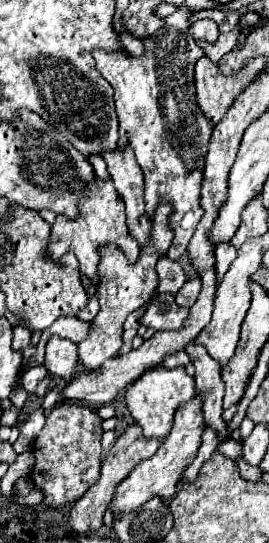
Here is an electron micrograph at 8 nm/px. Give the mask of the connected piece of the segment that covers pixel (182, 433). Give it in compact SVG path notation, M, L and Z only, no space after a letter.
M195 396L191 402L181 404L175 412L175 422L171 432L165 436L165 440L161 440L161 446L157 450L155 456L143 460L137 464L137 468L133 468L129 472L129 476L117 486L117 492L111 500L113 504L113 514L121 514L121 512L135 512L141 504L145 504L147 500L151 500L155 494L163 496L163 498L173 498L177 492L177 484L185 472L185 468L195 460L197 450L201 446L201 434L207 428L205 418L203 418L203 398Z

